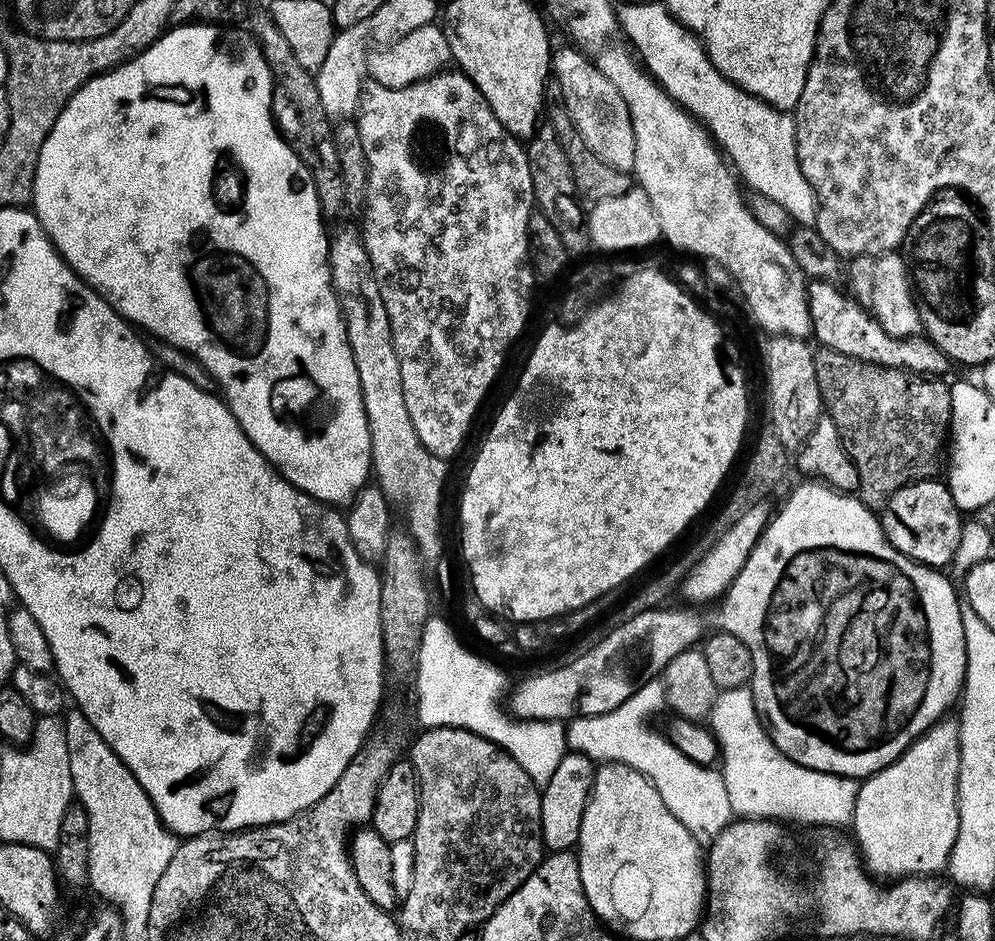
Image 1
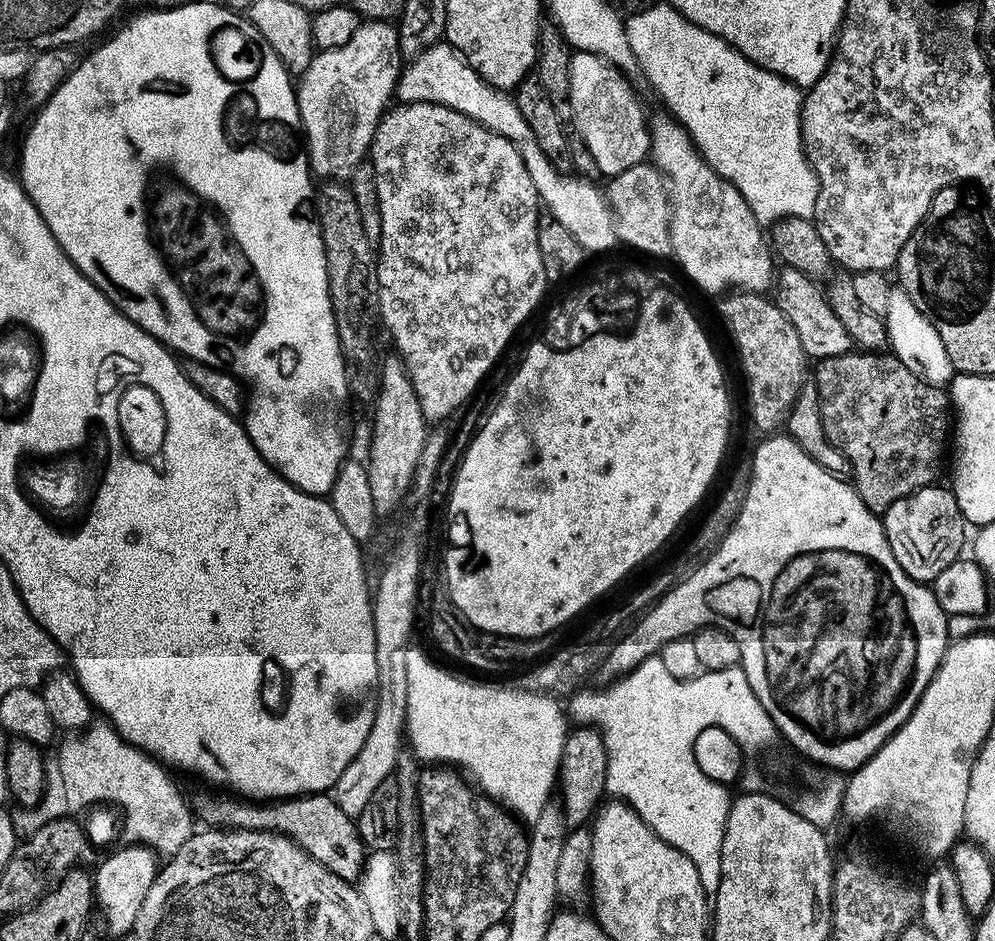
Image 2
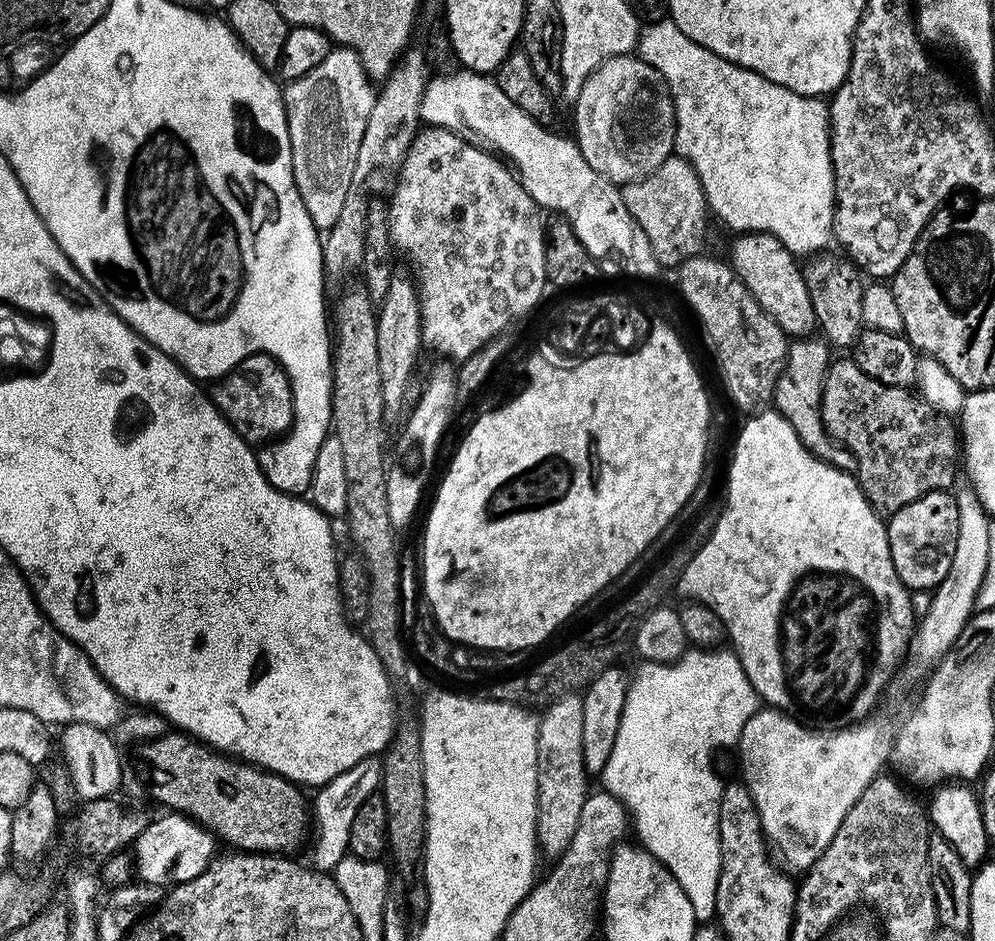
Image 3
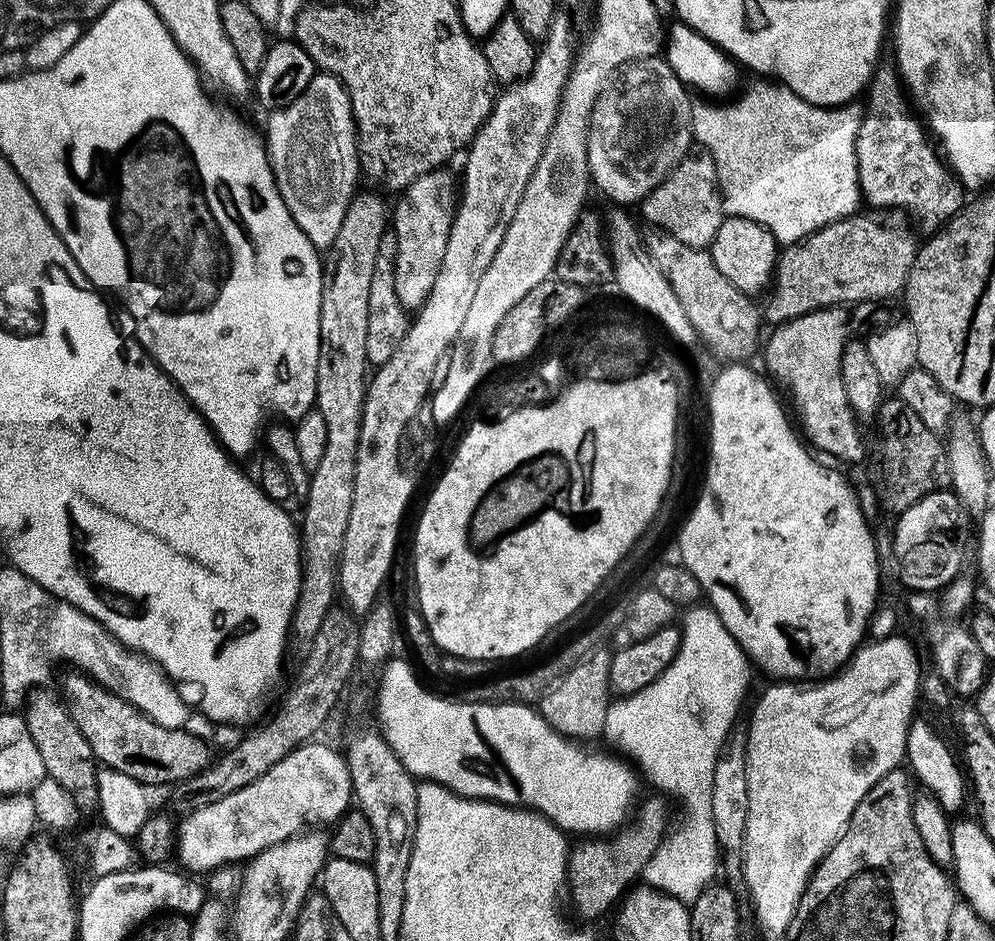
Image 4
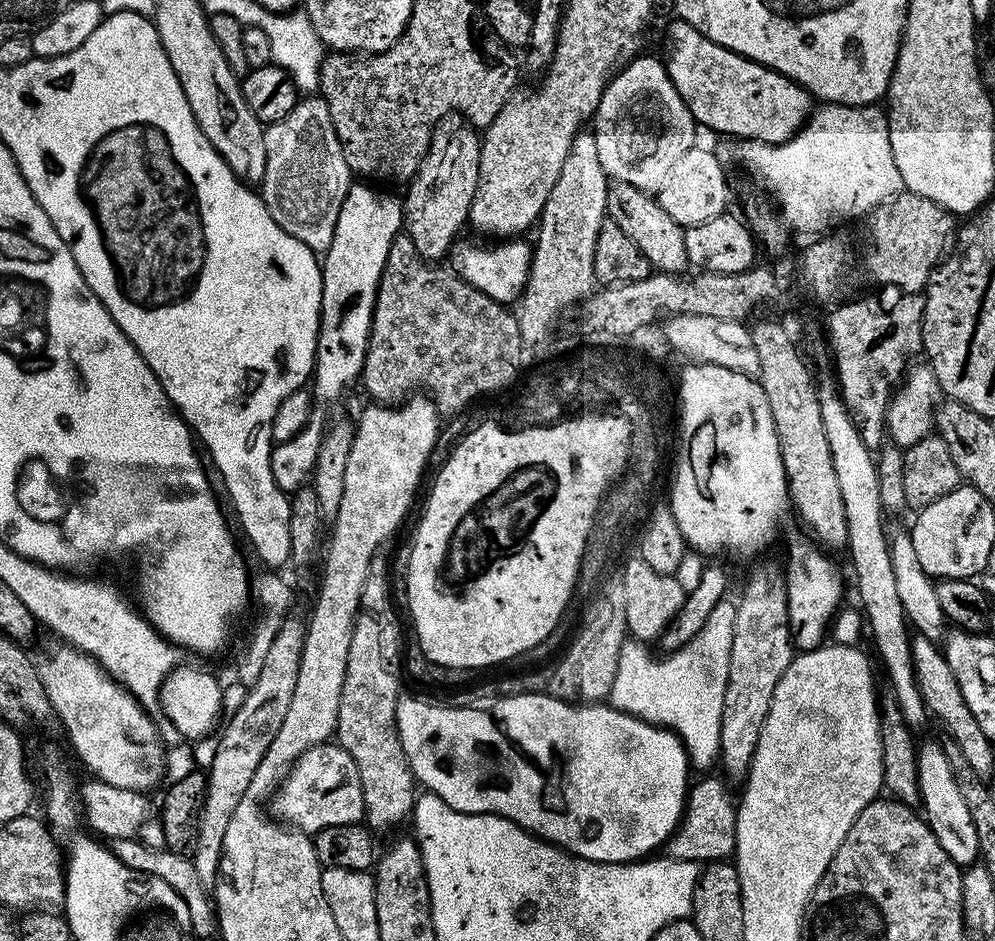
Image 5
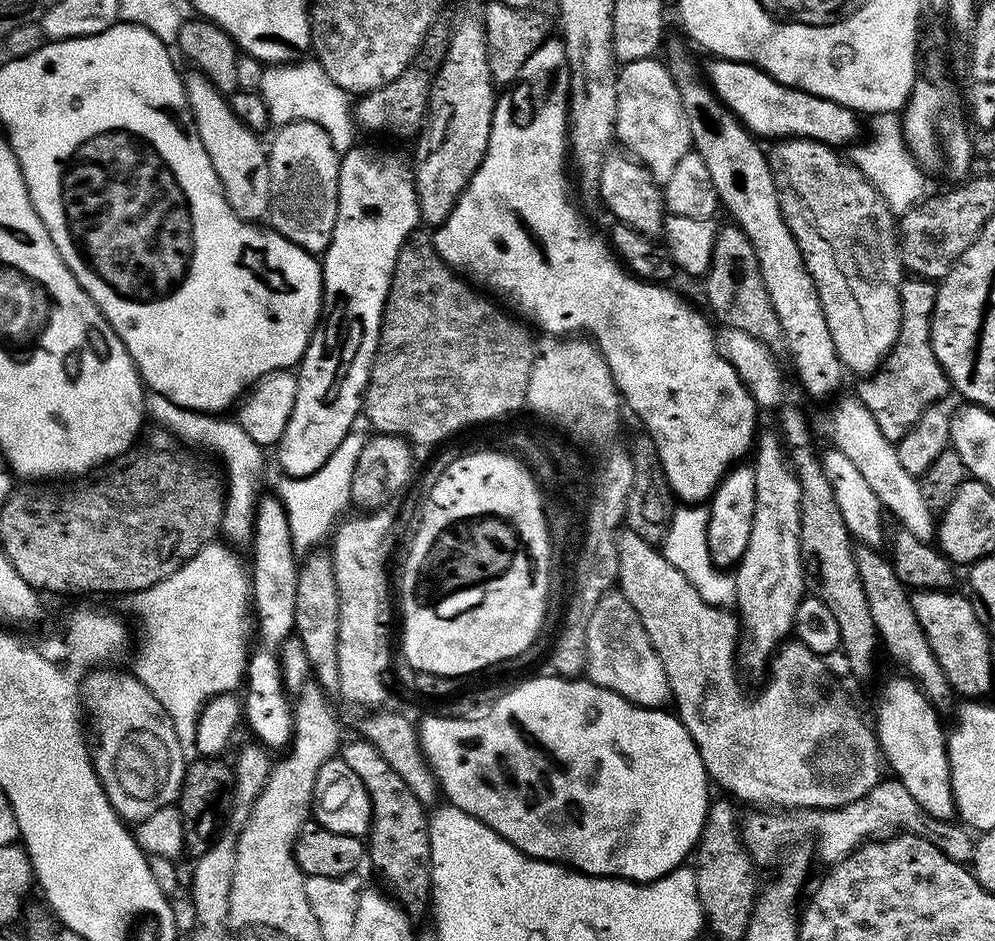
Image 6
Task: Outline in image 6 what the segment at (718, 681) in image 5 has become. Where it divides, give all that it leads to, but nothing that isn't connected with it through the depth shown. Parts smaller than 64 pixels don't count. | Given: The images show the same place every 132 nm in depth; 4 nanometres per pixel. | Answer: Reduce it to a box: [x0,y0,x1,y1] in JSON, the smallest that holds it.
[586,590,669,708]

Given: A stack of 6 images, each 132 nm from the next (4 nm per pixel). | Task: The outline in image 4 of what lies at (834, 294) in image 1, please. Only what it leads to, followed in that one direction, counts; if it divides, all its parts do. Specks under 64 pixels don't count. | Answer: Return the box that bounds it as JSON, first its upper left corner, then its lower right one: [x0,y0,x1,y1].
[710,215,778,297]

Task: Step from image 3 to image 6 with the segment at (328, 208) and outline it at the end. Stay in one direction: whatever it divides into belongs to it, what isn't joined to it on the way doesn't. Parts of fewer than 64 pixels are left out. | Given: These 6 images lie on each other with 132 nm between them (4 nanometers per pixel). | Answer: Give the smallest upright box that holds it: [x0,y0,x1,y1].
[266,120,341,254]

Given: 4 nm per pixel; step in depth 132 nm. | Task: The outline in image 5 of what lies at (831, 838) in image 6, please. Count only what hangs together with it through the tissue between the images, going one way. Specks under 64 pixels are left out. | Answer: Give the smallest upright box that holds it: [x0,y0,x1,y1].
[667,775,737,862]

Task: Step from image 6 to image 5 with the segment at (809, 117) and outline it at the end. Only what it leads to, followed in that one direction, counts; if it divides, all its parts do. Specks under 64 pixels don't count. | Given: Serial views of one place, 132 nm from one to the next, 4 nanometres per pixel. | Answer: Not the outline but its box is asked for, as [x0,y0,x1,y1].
[664,19,814,144]

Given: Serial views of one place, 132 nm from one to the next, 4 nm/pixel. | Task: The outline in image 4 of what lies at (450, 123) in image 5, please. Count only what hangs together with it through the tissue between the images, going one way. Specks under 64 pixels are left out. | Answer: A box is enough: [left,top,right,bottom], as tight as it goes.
[390,170,454,310]

